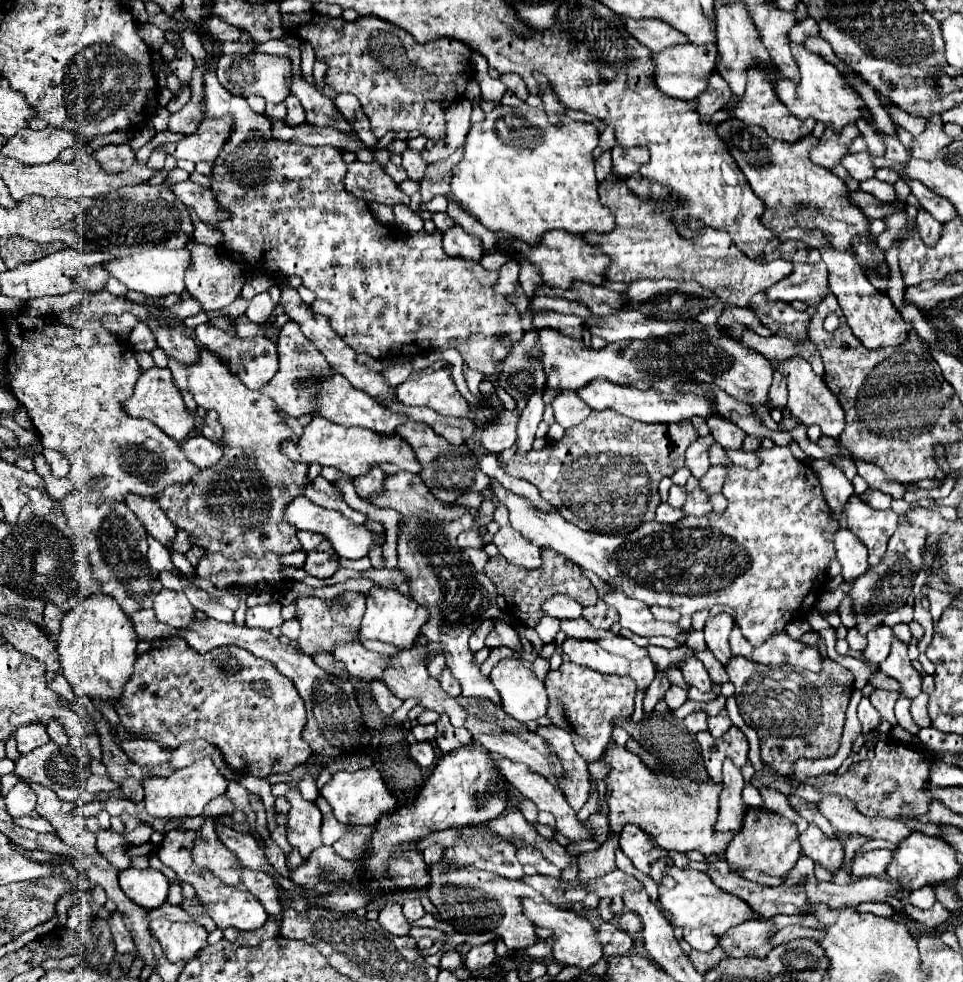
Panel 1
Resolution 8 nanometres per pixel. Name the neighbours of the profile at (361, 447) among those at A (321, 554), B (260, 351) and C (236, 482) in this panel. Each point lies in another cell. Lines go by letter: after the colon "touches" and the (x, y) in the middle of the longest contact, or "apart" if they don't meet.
A: apart
B: apart
C: touches (288, 456)

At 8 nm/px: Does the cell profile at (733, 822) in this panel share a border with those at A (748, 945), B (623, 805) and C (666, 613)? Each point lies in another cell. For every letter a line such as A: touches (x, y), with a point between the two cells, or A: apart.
A: apart
B: touches (717, 814)
C: apart

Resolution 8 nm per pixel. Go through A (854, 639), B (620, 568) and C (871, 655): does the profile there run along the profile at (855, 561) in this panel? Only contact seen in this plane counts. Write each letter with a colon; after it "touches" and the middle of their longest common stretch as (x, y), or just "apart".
A: apart
B: touches (833, 548)
C: apart

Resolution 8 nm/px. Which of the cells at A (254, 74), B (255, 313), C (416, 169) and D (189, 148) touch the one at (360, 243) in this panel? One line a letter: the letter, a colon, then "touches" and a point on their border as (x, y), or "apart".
A: touches (225, 87)
B: apart
C: apart
D: touches (231, 129)

